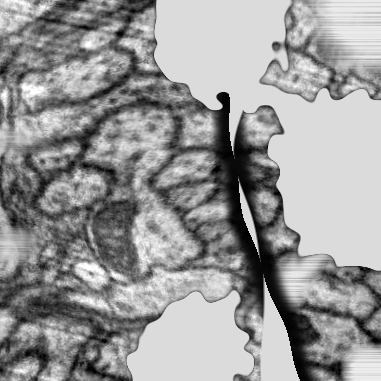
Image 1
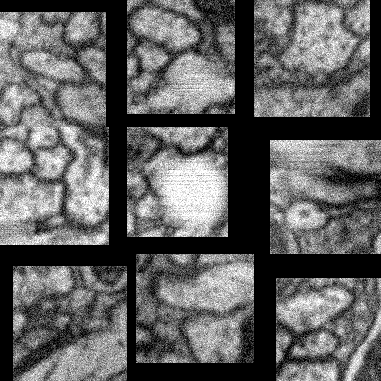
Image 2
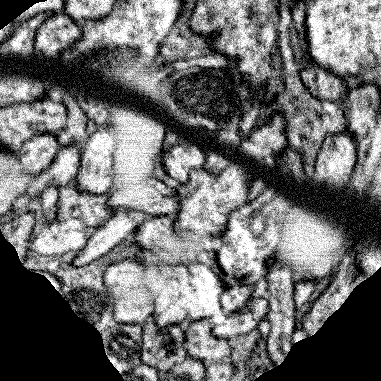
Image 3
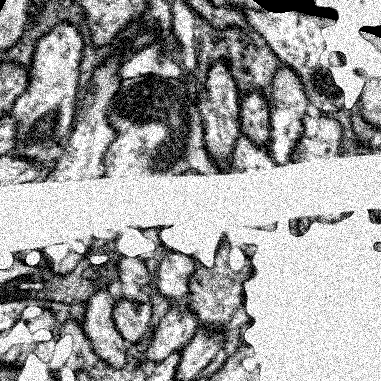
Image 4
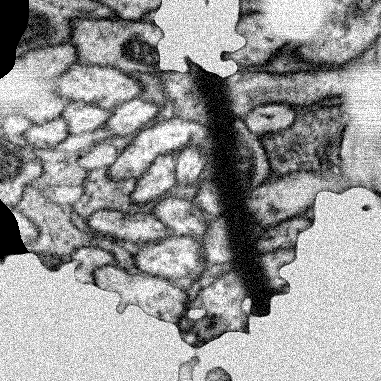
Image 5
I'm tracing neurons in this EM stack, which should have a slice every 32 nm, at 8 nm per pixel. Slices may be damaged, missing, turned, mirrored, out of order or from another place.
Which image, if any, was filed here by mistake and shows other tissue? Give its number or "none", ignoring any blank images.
none

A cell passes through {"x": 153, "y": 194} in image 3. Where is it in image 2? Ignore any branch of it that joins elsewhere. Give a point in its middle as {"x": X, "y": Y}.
{"x": 101, "y": 66}

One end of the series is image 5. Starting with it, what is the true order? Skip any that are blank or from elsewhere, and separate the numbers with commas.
5, 2, 1, 4, 3

